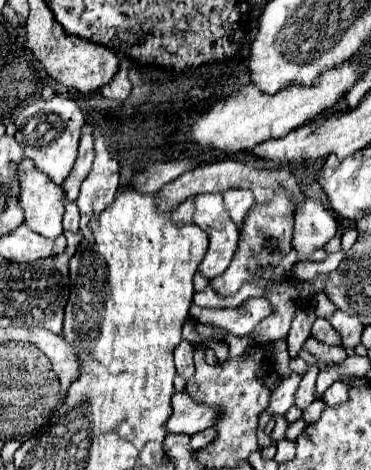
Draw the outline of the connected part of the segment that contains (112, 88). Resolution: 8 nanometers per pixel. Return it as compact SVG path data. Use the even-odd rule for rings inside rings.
M128 60L120 62L120 70L116 74L116 78L102 88L104 98L116 100L116 102L124 102L130 96L130 80L128 80Z

